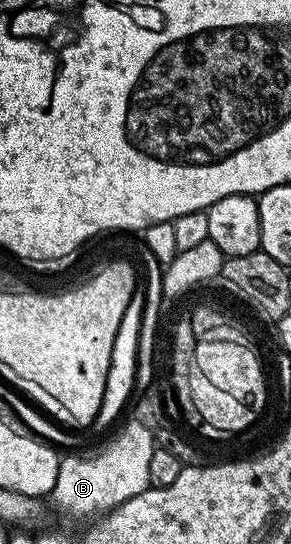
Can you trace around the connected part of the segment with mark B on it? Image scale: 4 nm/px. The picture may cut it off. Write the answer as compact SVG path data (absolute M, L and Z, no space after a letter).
M130 420L130 423L103 448L99 454L90 454L85 458L82 454L70 454L61 459L58 464L58 475L52 501L54 506L62 514L67 514L70 518L88 518L109 514L116 509L124 500L132 500L132 496L140 496L140 492L150 489L149 466L152 465L152 452L156 449L153 429L142 421Z

